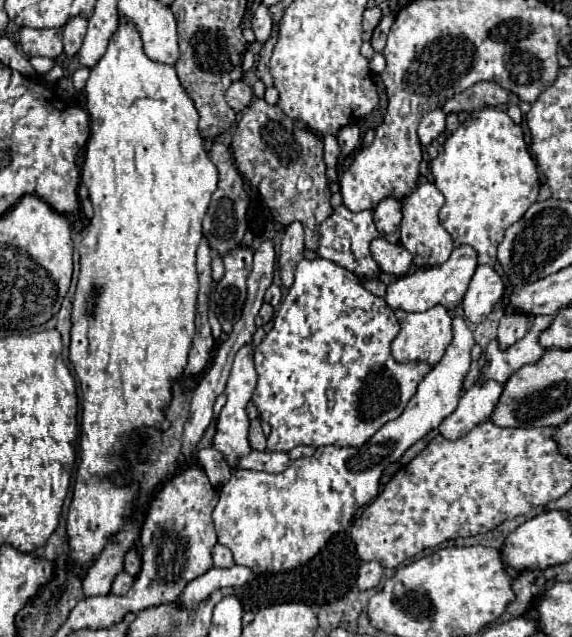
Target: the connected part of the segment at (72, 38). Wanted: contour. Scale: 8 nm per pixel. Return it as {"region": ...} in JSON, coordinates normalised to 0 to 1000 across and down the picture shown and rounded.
{"region":[[[128,27],[110,42],[110,68],[114,68],[114,83],[121,89],[138,80],[145,58],[149,58],[149,49],[152,49],[152,30],[149,27]]]}

